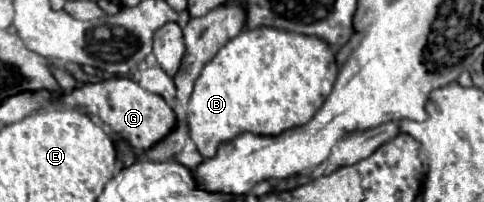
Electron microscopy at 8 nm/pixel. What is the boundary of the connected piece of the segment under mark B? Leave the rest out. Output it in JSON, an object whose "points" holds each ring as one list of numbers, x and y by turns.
{"points":[[270,26,246,28,218,50,218,54,204,66,202,74,194,82,194,92,186,108,190,136,196,142,200,154,208,158,216,154,220,142,228,142,240,136,242,132,278,136,284,130,302,126,328,98,336,74,338,74,336,52,322,38,292,34,288,30,276,30]]}

